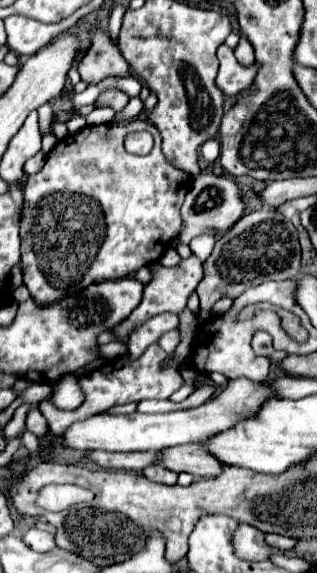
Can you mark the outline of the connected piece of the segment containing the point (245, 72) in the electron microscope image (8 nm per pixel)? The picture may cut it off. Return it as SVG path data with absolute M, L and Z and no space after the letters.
M221 44L219 50L217 50L217 58L221 62L219 66L219 74L217 74L217 86L227 94L227 96L233 96L237 94L239 90L245 90L249 88L249 84L253 82L255 78L255 72L257 72L257 64L253 66L241 66L237 60L235 60L235 54L229 46Z

